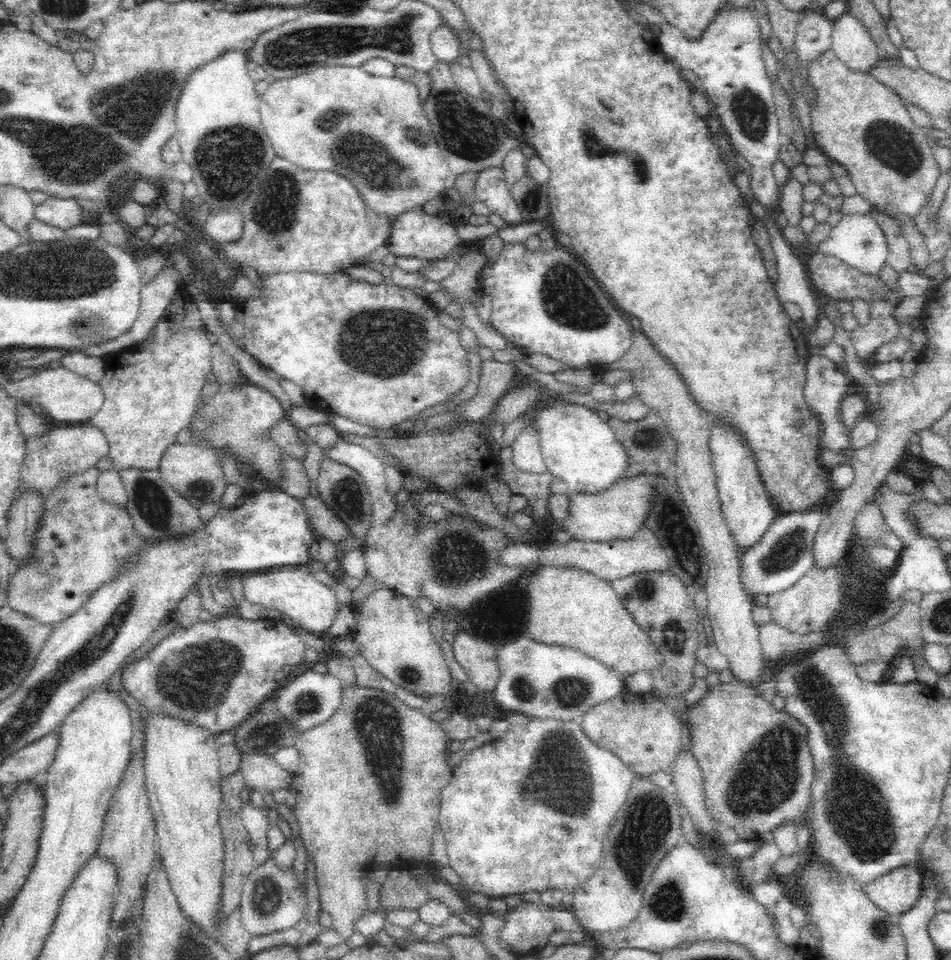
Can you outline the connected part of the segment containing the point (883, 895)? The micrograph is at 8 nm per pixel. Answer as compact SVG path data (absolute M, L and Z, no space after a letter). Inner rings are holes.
M909 864L874 879L864 889L868 898L880 910L898 917L910 912L919 903L923 888L921 870L916 864Z

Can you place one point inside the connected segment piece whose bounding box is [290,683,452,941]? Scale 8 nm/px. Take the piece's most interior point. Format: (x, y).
(377, 766)

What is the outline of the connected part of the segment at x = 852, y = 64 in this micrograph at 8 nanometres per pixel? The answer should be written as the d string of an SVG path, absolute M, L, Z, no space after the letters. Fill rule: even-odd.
M849 13L833 22L832 53L852 73L871 75L881 61L876 46L866 29Z

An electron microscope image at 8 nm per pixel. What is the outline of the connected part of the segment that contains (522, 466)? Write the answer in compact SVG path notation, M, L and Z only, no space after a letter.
M524 428L515 438L512 447L512 464L516 470L526 473L544 474L547 471L535 432Z

